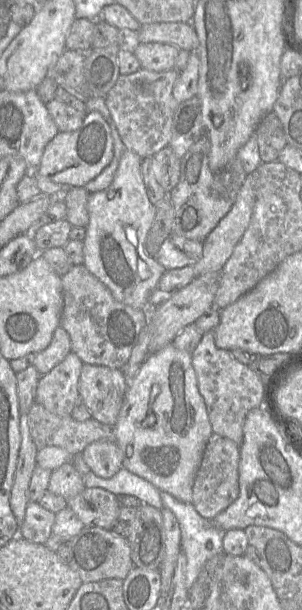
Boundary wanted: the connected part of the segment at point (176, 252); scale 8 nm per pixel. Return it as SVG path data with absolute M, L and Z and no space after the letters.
M172 233L161 245L157 262L166 270L193 266L203 255L203 242L186 239Z

